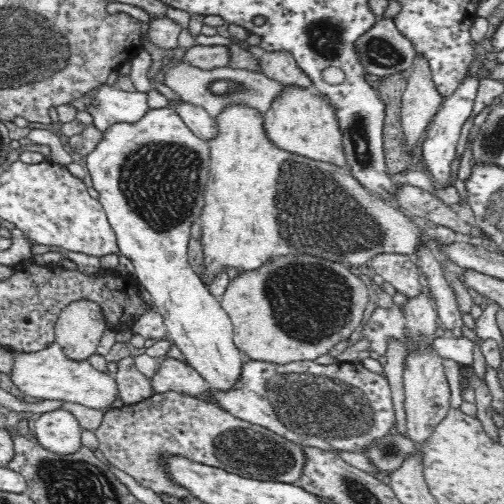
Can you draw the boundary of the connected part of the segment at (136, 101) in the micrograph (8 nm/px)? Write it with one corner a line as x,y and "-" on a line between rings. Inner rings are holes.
113,81
82,94
78,100
92,116
93,125
102,133
116,122
140,120
149,109
146,93
122,90

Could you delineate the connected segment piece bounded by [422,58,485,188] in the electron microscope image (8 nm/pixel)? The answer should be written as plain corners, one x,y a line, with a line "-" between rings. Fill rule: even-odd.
474,58
473,62
469,65
465,78
461,80
459,86
449,97
443,99
442,106
438,109
433,121
427,128
427,133
425,134
426,140
422,142
422,156
425,160
425,166
429,170
429,177
436,188
450,186
450,164
452,164
452,160
456,156
456,146
462,132
462,126
470,118
470,113
472,112
474,99
476,98
482,78
480,72
483,64
481,63
484,62
485,60

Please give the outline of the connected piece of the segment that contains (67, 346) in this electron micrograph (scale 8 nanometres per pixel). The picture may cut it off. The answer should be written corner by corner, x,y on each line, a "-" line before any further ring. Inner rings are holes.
80,298
62,309
56,320
55,342
70,360
84,360
96,352
104,334
105,316
93,300

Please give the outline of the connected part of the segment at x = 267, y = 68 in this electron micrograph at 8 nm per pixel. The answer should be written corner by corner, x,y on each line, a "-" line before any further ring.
266,51
260,59
262,73
281,85
296,85
314,89
312,79
298,67
296,58
291,55
288,51
275,51
274,53

